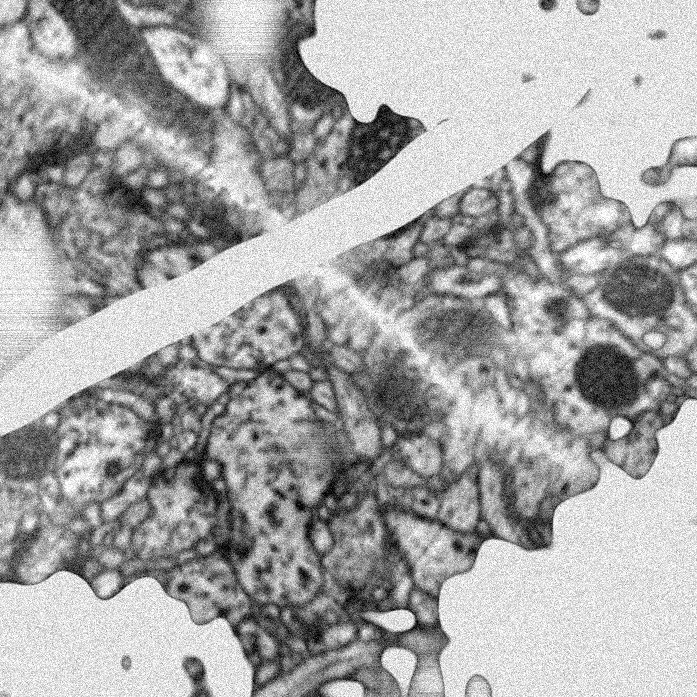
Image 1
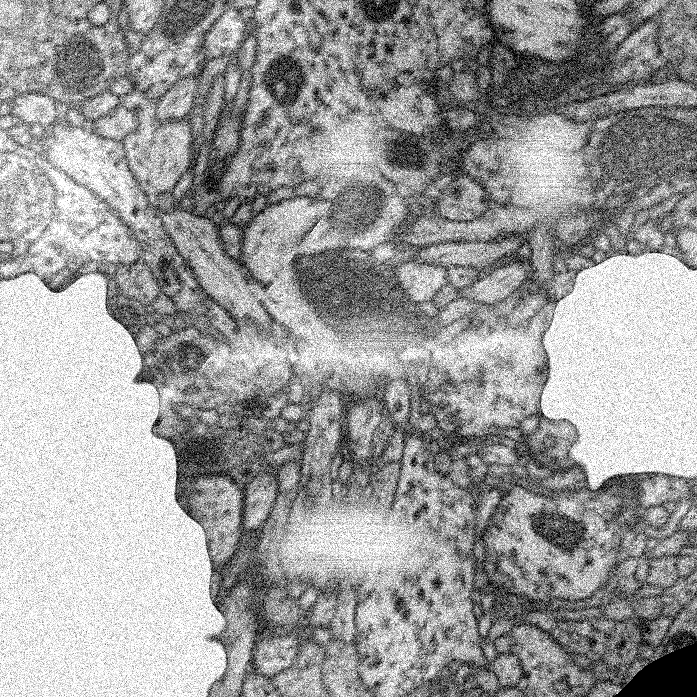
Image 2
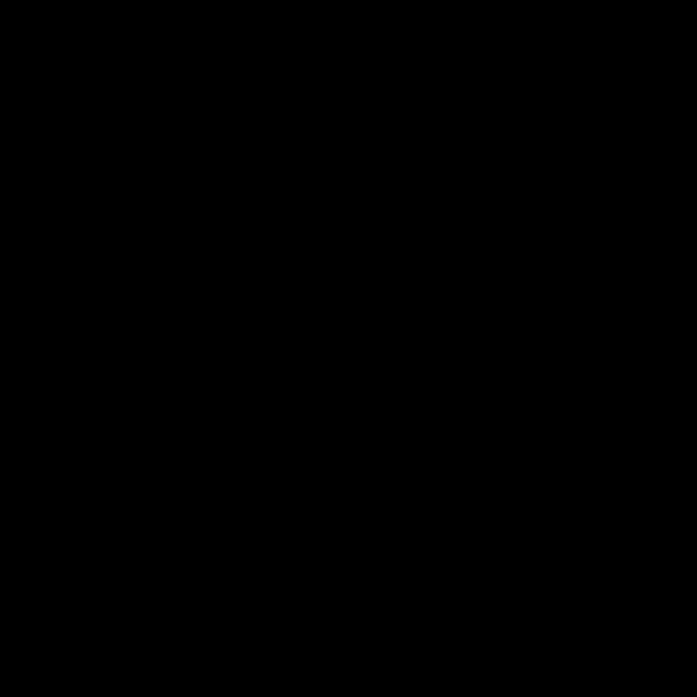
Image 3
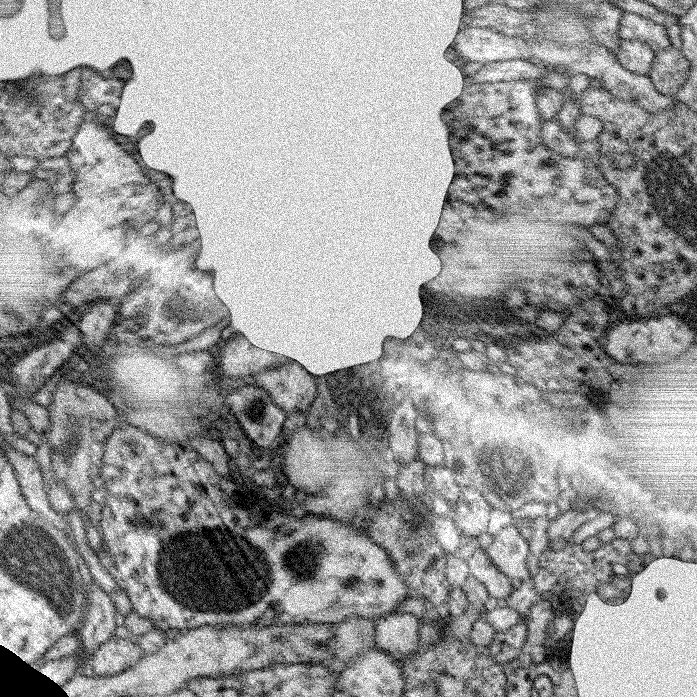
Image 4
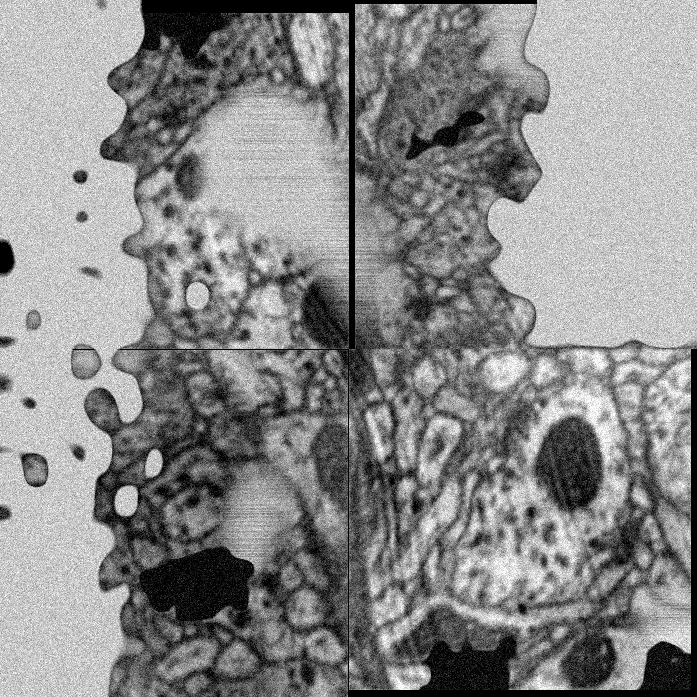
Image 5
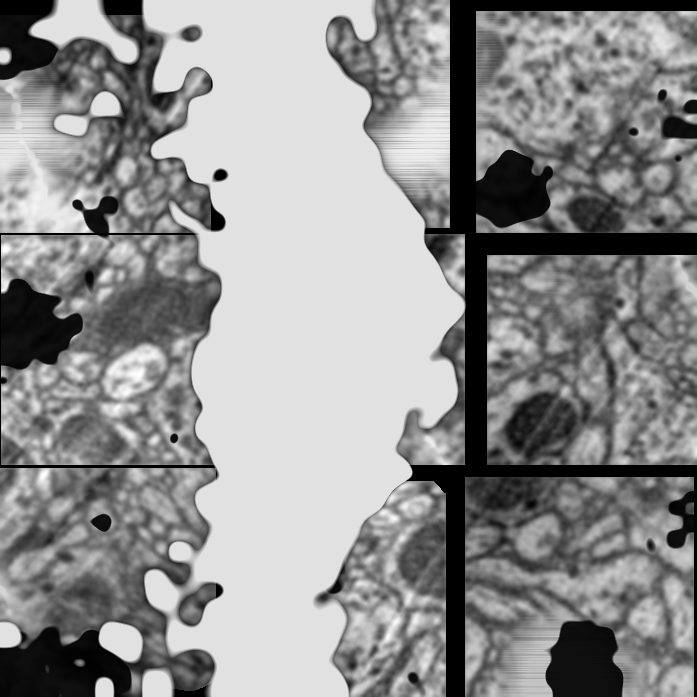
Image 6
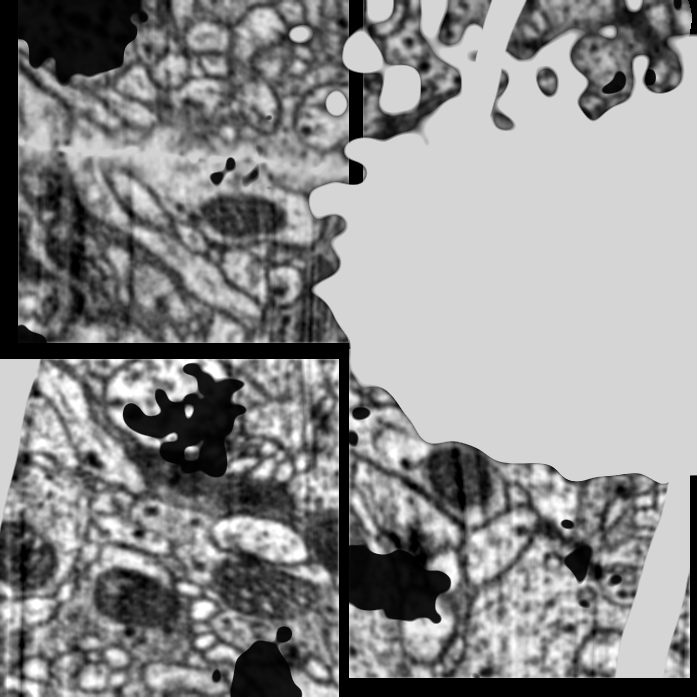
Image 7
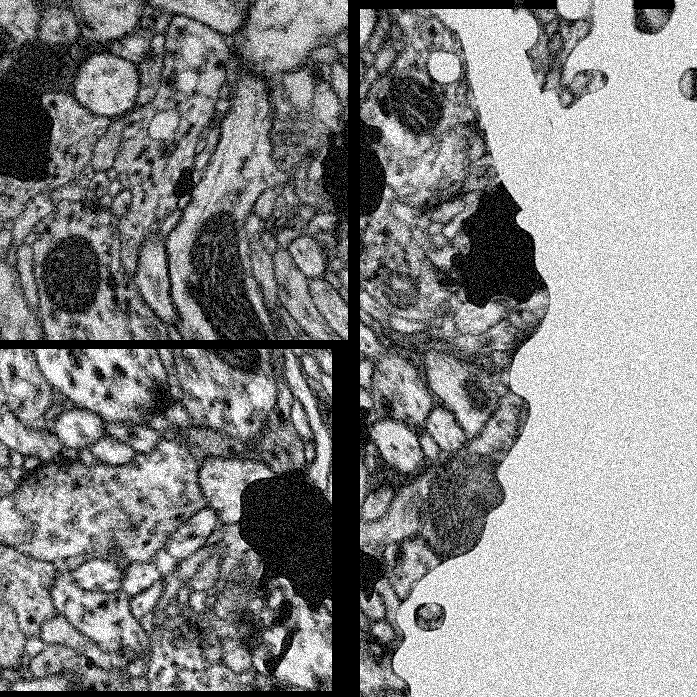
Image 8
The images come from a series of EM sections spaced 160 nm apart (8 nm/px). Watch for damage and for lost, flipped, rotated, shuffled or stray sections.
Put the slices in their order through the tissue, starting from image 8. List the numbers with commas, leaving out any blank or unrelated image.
8, 5, 4, 7, 1, 6, 2

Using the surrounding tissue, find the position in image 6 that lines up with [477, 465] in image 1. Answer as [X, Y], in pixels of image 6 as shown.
[677, 658]

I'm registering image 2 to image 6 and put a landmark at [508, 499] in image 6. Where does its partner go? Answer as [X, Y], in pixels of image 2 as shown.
[630, 137]

